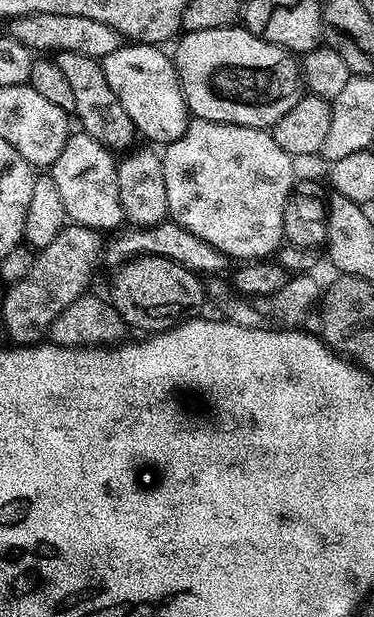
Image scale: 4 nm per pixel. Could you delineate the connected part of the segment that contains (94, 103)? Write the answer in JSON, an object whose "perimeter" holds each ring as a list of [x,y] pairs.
{"perimeter":[[[63,51],[55,57],[59,71],[69,80],[71,91],[75,94],[75,121],[80,132],[91,135],[91,139],[99,139],[103,147],[114,154],[121,155],[124,149],[134,148],[133,140],[138,140],[139,134],[135,123],[131,123],[131,115],[123,111],[123,103],[119,103],[119,95],[111,91],[111,83],[107,83],[107,75],[103,71],[101,61],[96,57],[79,55],[75,51]]]}

